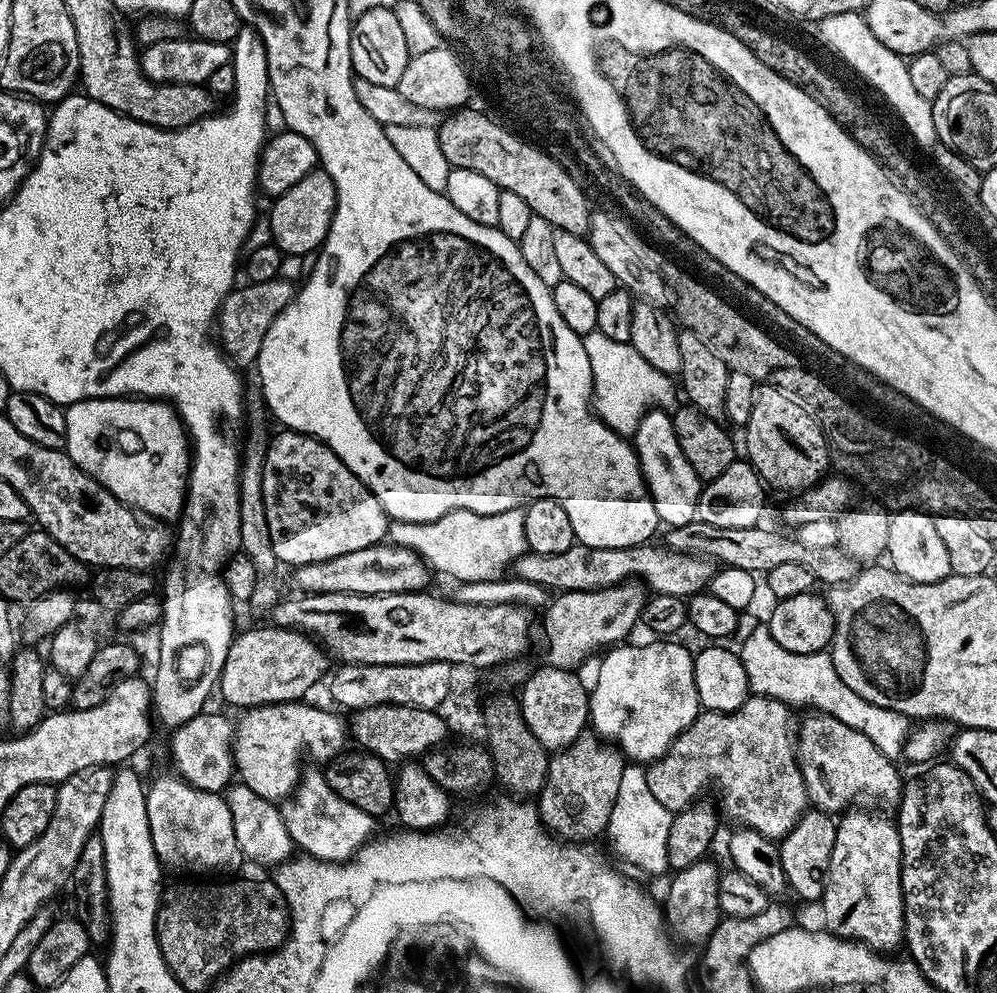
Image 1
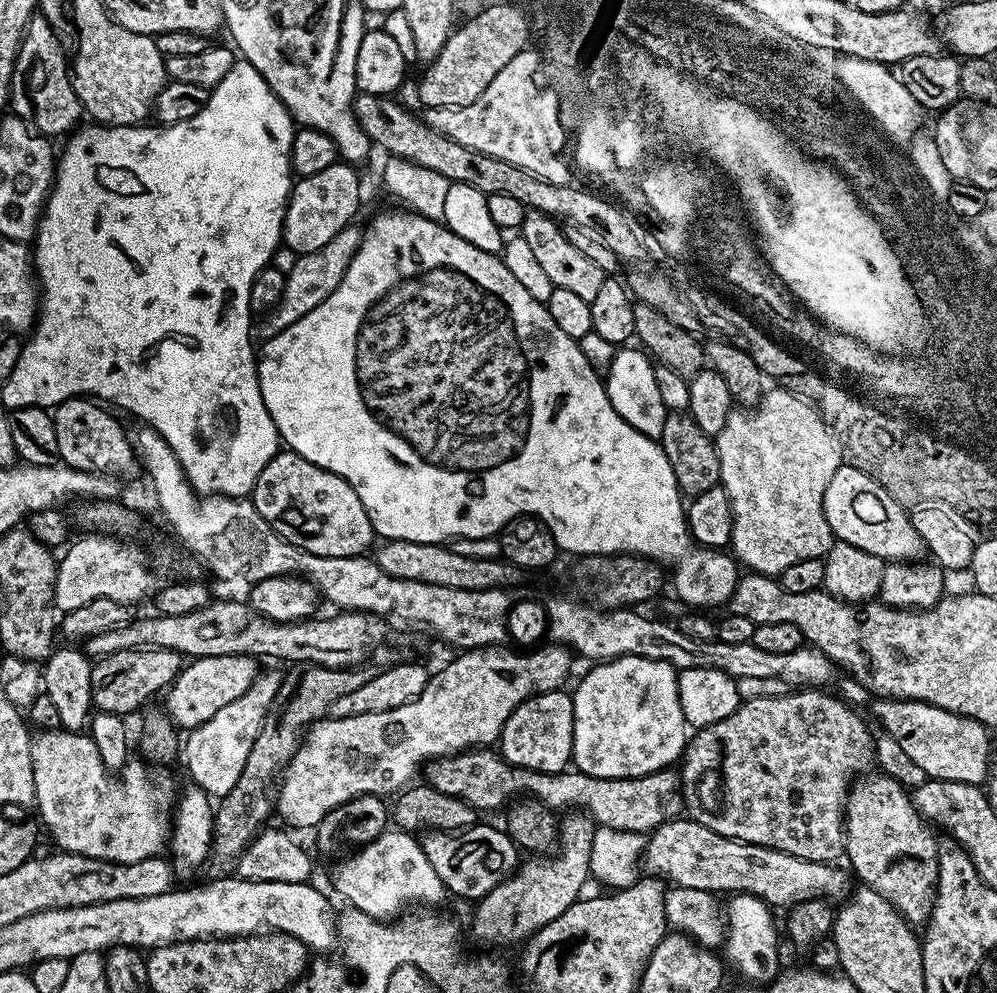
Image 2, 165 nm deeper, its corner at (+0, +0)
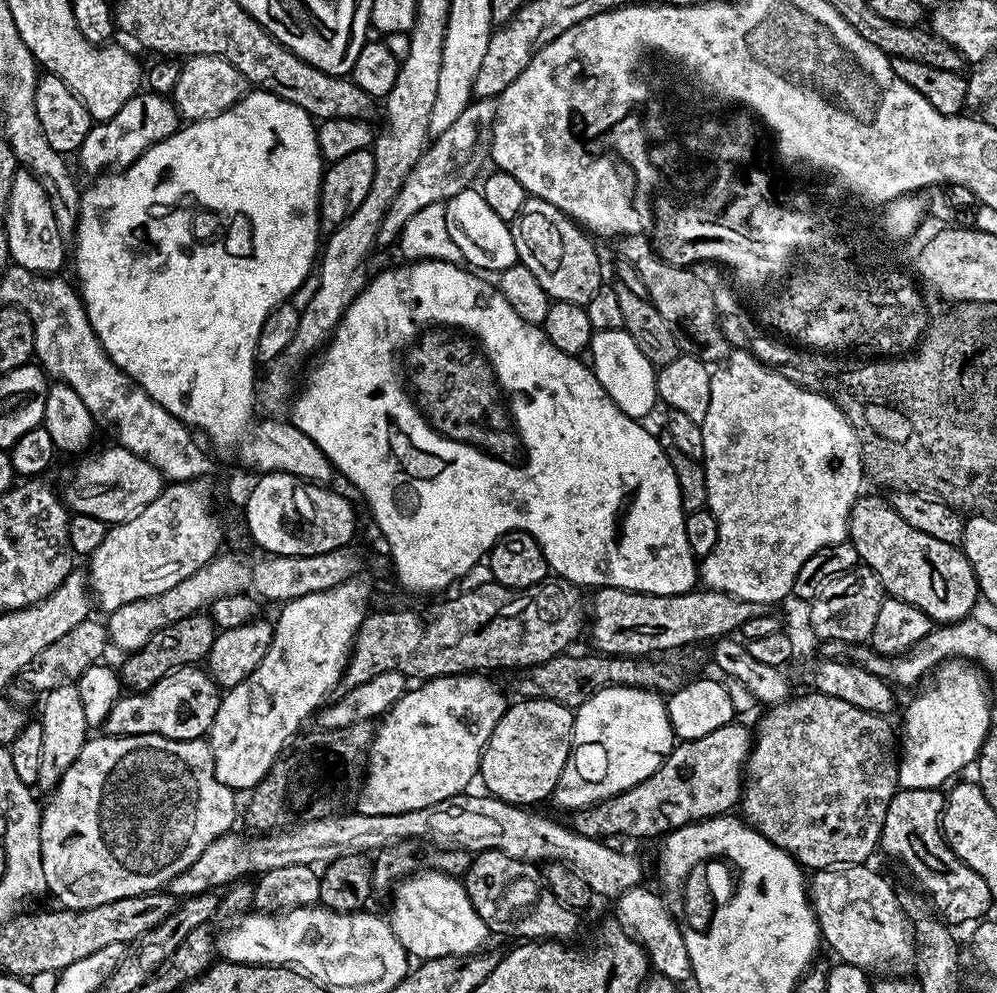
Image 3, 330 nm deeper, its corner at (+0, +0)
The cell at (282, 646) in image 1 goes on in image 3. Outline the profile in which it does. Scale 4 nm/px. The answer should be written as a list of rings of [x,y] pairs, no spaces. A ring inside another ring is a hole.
[[[200,666],[180,668],[177,672],[166,674],[150,690],[145,692],[129,691],[121,695],[118,702],[114,702],[114,710],[106,714],[102,725],[103,735],[106,736],[137,736],[138,734],[158,734],[162,738],[171,740],[199,740],[207,737],[214,718],[218,714],[218,706],[222,692],[215,680]]]

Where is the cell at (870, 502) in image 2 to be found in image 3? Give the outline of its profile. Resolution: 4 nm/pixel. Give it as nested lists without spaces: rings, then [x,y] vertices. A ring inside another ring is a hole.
[[[861,495],[852,508],[848,519],[848,539],[858,550],[863,567],[874,570],[882,582],[885,593],[891,599],[910,602],[910,606],[918,606],[922,614],[926,614],[937,625],[957,624],[960,620],[971,617],[972,607],[980,596],[980,587],[976,585],[976,575],[957,545],[938,542],[938,538],[930,538],[930,534],[922,534],[922,530],[914,530],[906,518],[899,516],[887,499],[880,496]]]

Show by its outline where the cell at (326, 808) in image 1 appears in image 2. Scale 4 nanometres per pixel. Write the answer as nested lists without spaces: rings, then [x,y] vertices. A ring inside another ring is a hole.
[[[386,831],[348,859],[337,866],[332,884],[338,895],[352,903],[349,905],[355,911],[364,912],[375,920],[392,922],[404,914],[399,912],[406,911],[408,904],[440,904],[446,897],[442,878],[434,874],[434,866],[430,866],[421,841],[413,833]]]

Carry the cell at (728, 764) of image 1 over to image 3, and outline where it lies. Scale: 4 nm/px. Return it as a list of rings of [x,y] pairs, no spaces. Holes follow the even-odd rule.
[[[808,690],[805,696],[799,694],[784,700],[781,704],[773,704],[754,728],[752,749],[744,769],[744,790],[740,794],[739,815],[745,824],[749,824],[758,834],[762,834],[774,846],[786,850],[794,857],[796,863],[808,870],[832,869],[843,865],[863,864],[871,861],[872,851],[877,851],[880,843],[880,831],[886,818],[886,810],[892,797],[898,791],[896,783],[896,765],[898,763],[898,740],[892,737],[892,728],[884,721],[879,712],[858,710],[858,706],[850,706],[850,702],[842,702],[842,698],[830,698],[815,690]]]

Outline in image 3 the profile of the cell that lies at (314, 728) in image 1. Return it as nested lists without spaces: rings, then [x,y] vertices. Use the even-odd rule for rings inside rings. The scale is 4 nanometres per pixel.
[[[465,674],[462,676],[439,676],[433,680],[417,683],[405,691],[403,698],[389,712],[384,713],[379,721],[379,724],[381,723],[380,728],[378,724],[372,737],[372,745],[368,747],[368,767],[362,785],[362,797],[364,796],[363,812],[366,814],[402,814],[406,810],[422,810],[431,804],[437,804],[443,800],[450,799],[452,796],[461,795],[467,789],[464,787],[471,780],[475,781],[477,779],[482,750],[486,746],[494,726],[498,726],[498,718],[502,718],[506,707],[503,690],[494,681],[487,680],[488,678],[484,674]]]

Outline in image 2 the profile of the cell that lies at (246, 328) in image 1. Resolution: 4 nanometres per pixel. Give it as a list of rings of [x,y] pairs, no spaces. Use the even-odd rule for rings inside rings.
[[[349,226],[338,234],[334,234],[334,238],[330,238],[330,242],[326,242],[326,246],[322,246],[322,250],[314,250],[305,256],[298,255],[297,264],[286,273],[288,281],[282,298],[272,307],[272,311],[261,319],[264,320],[261,324],[259,321],[258,332],[261,332],[261,337],[277,336],[282,330],[294,326],[294,322],[298,322],[298,318],[310,314],[310,310],[314,310],[314,306],[322,306],[322,302],[326,302],[326,298],[330,298],[330,294],[334,294],[334,290],[338,290],[338,282],[342,282],[342,278],[358,250],[361,235],[359,227],[356,229],[356,226]]]

